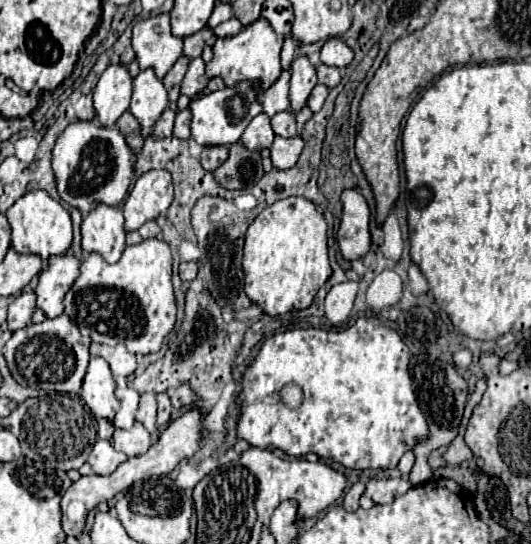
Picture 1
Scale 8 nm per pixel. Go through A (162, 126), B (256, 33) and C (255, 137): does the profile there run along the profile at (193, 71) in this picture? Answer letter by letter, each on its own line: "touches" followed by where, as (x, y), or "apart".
A: apart
B: touches (205, 72)
C: apart

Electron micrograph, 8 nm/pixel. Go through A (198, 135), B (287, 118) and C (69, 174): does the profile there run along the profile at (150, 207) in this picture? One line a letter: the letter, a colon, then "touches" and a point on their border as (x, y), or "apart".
A: apart
B: apart
C: touches (124, 198)

